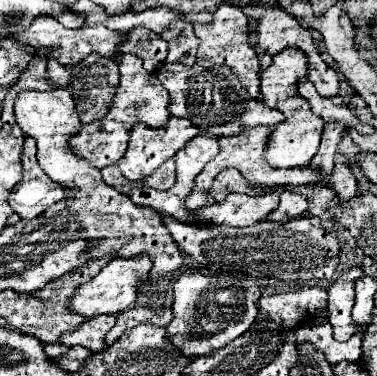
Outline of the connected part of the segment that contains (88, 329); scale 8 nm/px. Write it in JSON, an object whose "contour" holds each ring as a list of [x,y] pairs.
{"contour":[[[101,315],[101,317],[91,317],[89,321],[81,323],[81,329],[75,329],[73,333],[65,333],[65,337],[61,339],[63,345],[67,347],[75,347],[81,345],[93,353],[105,351],[107,343],[105,343],[105,335],[109,333],[109,329],[115,325],[115,315]]]}

